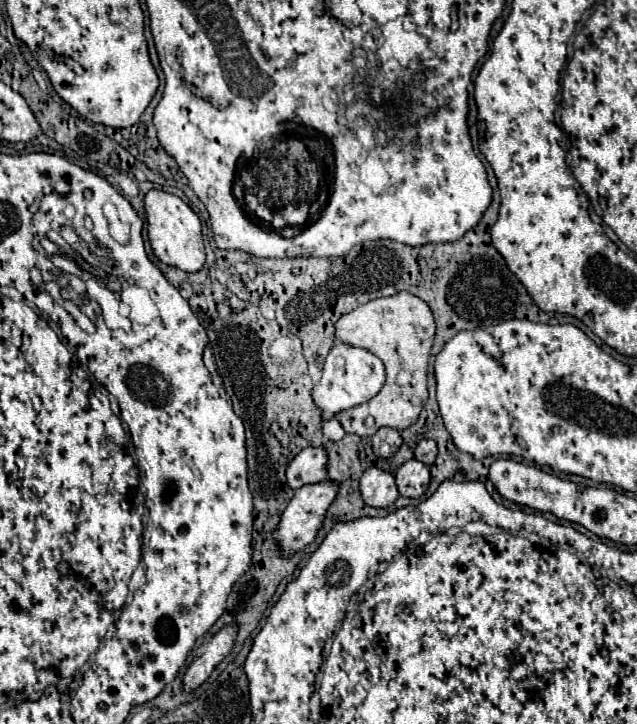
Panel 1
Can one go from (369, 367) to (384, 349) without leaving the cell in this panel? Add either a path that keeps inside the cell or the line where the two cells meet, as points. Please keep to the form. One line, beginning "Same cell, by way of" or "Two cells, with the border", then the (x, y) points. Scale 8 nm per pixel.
Two cells, with the border (338, 412), (365, 404), (374, 398), (384, 387), (385, 366), (382, 360), (375, 354), (372, 354), (370, 350), (343, 342), (335, 343)

